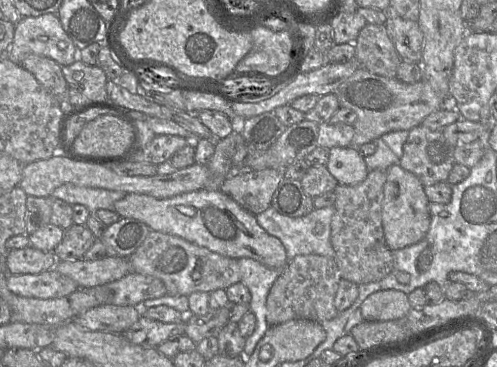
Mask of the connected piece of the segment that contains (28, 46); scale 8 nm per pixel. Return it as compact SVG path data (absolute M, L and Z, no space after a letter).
M47 13L22 17L16 23L13 41L4 57L21 63L25 56L37 54L65 66L79 60L78 51L57 14Z

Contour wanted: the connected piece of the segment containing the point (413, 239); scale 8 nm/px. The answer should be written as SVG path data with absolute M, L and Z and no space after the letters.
M399 163L387 169L382 202L382 226L389 249L395 251L424 239L430 227L430 203L424 186L413 173L403 169Z

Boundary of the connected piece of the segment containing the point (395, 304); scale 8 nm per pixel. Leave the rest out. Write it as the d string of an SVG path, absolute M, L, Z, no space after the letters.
M388 289L368 295L359 309L364 320L388 321L405 317L412 307L408 295L397 289Z

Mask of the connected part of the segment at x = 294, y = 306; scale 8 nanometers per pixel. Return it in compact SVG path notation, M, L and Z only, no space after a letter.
M317 254L296 255L283 268L267 295L268 326L299 318L317 322L333 319L339 313L334 298L341 279L341 272L334 258Z

